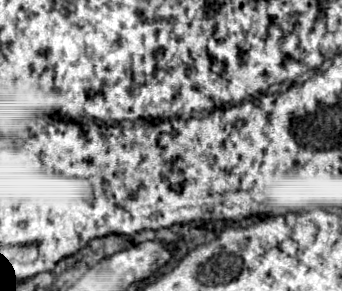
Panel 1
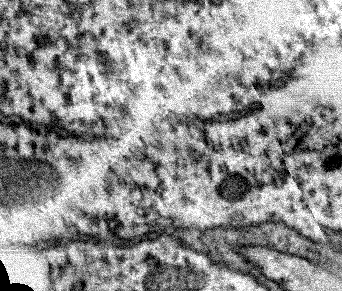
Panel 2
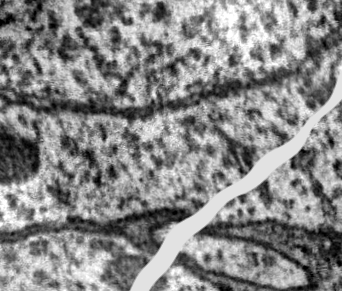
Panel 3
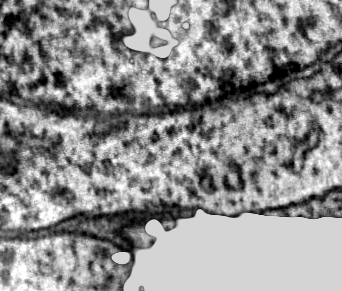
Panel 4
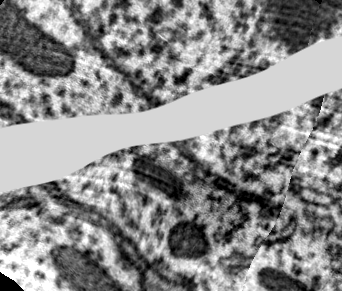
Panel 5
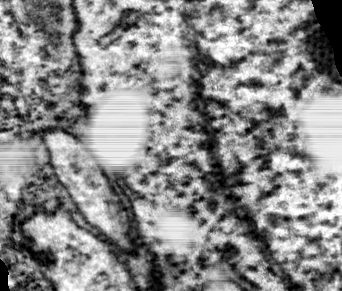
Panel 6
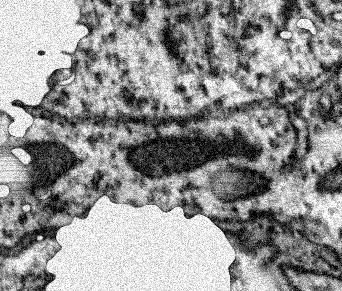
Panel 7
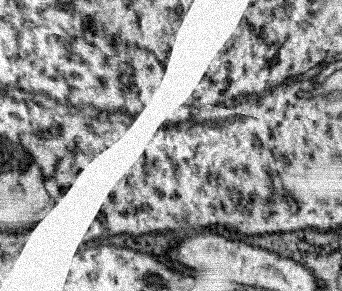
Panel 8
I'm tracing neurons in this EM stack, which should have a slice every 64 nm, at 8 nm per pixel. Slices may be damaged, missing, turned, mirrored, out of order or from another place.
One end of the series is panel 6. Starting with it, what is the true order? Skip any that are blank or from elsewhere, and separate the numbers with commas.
6, 4, 8, 3, 1, 2, 5, 7

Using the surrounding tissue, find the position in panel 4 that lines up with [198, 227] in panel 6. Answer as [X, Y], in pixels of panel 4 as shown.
[85, 152]

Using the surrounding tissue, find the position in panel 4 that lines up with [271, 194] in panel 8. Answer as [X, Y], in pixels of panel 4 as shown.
[239, 178]

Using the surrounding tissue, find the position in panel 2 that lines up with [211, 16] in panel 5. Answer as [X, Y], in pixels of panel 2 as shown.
[114, 29]

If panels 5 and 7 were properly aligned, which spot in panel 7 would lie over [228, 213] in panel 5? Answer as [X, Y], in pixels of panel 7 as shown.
[239, 135]

